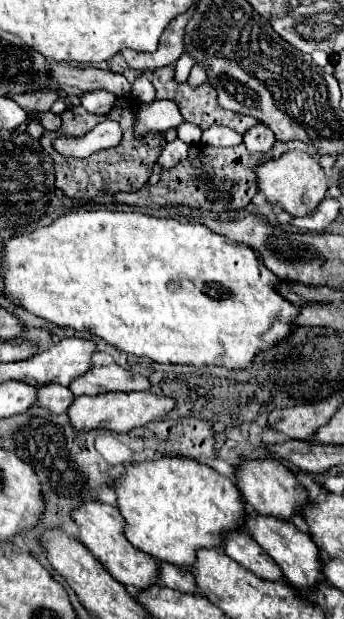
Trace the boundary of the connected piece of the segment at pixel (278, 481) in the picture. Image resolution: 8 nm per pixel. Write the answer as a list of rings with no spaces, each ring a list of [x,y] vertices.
[[[263,458],[263,460],[243,460],[239,466],[235,466],[235,484],[243,496],[243,502],[253,508],[259,514],[277,516],[289,520],[289,516],[297,516],[303,508],[303,504],[309,502],[307,490],[295,480],[293,472],[281,464],[275,458]]]

